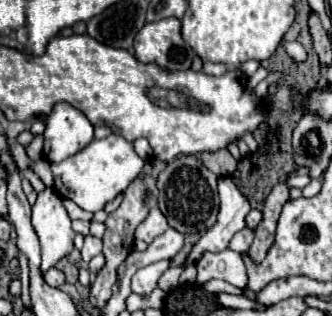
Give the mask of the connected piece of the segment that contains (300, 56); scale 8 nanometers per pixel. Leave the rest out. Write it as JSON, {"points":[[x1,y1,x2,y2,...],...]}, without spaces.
{"points":[[297,41,286,42,284,48,289,56,291,56,294,60,297,60,296,62,303,62,306,59,307,54,303,46,299,44,300,43]]}

